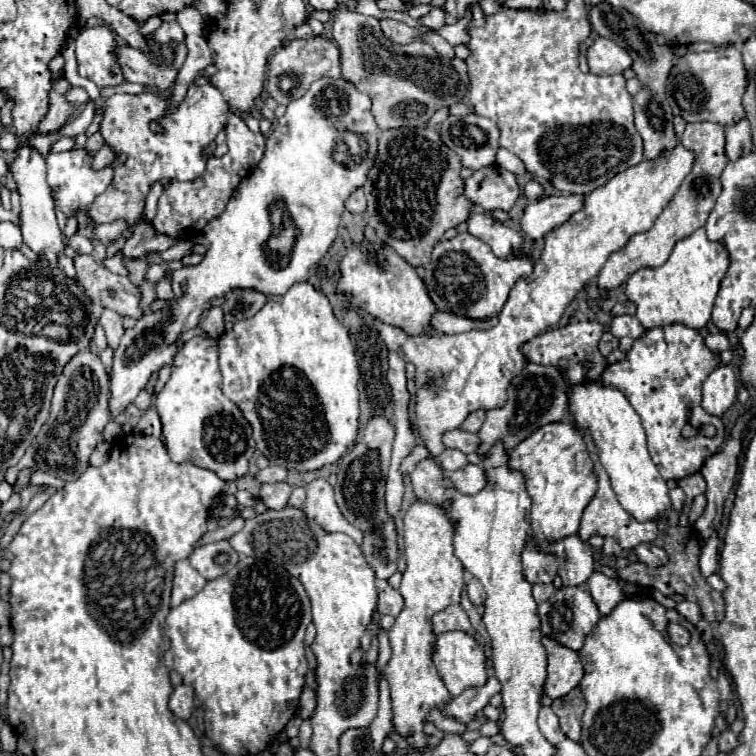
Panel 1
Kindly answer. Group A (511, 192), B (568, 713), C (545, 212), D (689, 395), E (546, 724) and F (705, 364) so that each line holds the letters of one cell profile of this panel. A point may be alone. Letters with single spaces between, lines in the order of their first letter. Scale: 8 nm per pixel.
A
B
C
D F
E

